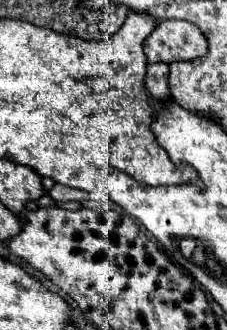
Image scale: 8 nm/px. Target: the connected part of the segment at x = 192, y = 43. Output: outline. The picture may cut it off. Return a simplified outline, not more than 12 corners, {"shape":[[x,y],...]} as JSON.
{"shape":[[160,21],[144,41],[148,63],[188,61],[208,51],[188,21]]}

